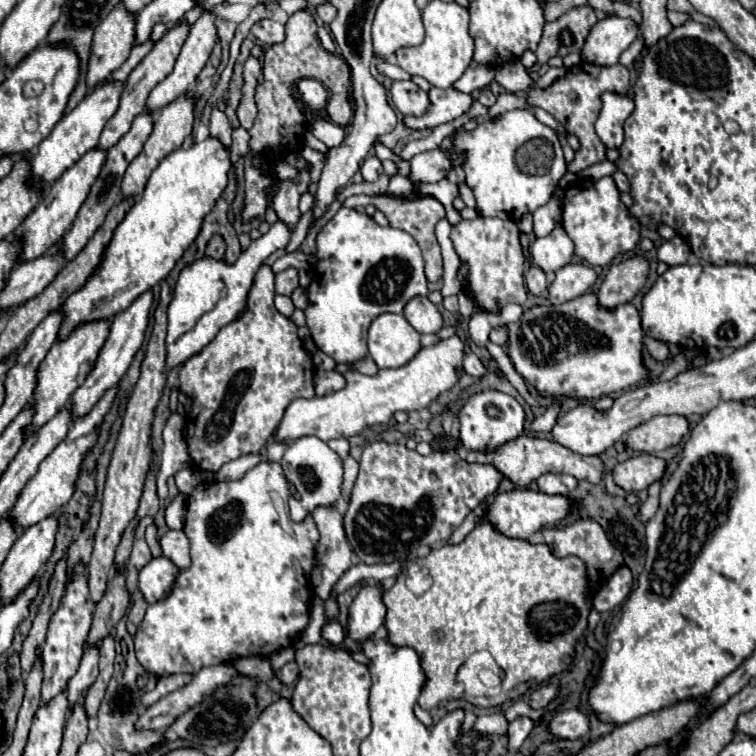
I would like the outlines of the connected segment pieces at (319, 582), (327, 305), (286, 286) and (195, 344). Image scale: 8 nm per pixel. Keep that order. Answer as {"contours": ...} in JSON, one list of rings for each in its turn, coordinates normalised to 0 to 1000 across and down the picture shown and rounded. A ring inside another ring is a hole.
{"contours":[[[[418,672],[418,677],[413,677],[413,685],[423,704],[413,772],[418,788],[431,794],[439,783],[439,775],[466,749],[466,728],[455,706],[452,680],[444,672]]],[[[450,275],[442,283],[442,288],[434,291],[421,307],[415,339],[421,347],[410,360],[413,373],[405,384],[407,386],[407,407],[402,410],[405,431],[413,442],[415,455],[429,468],[442,474],[444,481],[471,481],[474,476],[481,476],[487,471],[484,439],[497,418],[508,413],[529,415],[542,394],[566,389],[566,373],[561,365],[561,341],[545,312],[519,299],[513,302],[500,299],[495,288],[487,286],[484,280]]],[[[381,354],[381,357],[365,362],[365,370],[362,370],[365,389],[384,392],[392,381],[394,381],[394,360],[392,360],[392,354]]],[[[365,291],[352,310],[341,317],[333,317],[325,331],[317,333],[315,344],[302,349],[296,341],[286,344],[267,339],[246,354],[241,354],[235,373],[230,378],[230,394],[222,405],[222,444],[220,444],[220,487],[241,484],[254,471],[265,468],[283,447],[296,429],[310,426],[325,405],[328,386],[336,370],[341,352],[368,328],[378,328],[384,317],[384,302]]]]}

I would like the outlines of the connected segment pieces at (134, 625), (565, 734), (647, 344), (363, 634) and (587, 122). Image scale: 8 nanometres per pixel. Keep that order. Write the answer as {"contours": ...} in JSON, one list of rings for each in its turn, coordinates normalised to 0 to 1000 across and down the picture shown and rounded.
{"contours":[[[[180,791],[180,794],[175,796],[175,804],[172,804],[172,810],[169,810],[169,836],[172,836],[175,841],[180,839],[180,833],[183,833],[183,828],[185,828],[188,817],[190,817],[190,812],[193,812],[193,804],[196,804],[196,799],[193,799],[190,791]]],[[[738,939],[722,958],[722,966],[738,976],[772,976],[780,966],[780,955],[767,939]]],[[[852,444],[849,455],[852,455],[852,460],[857,463],[857,468],[860,468],[865,476],[878,479],[881,474],[886,474],[886,463],[884,463],[881,455],[876,455],[876,452],[870,452],[870,450],[862,450],[860,444]]],[[[481,772],[463,799],[460,836],[468,849],[481,849],[508,823],[511,802],[505,796],[505,775]]],[[[770,82],[759,90],[754,90],[743,103],[730,108],[725,116],[701,116],[696,124],[698,138],[720,143],[725,151],[730,151],[749,172],[751,177],[762,180],[767,185],[767,198],[762,198],[762,206],[757,214],[751,214],[751,228],[765,230],[772,222],[802,212],[802,193],[794,188],[794,183],[786,175],[786,161],[794,148],[794,124],[799,119],[820,119],[820,124],[828,124],[833,116],[833,95],[823,85],[812,87],[788,87],[780,82]]]]}

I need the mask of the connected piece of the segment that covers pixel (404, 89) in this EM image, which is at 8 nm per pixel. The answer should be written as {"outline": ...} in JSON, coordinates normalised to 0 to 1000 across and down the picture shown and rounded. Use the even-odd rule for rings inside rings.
{"outline":[[[521,106],[516,114],[516,130],[532,151],[561,151],[566,143],[566,124],[558,122],[545,106]]]}

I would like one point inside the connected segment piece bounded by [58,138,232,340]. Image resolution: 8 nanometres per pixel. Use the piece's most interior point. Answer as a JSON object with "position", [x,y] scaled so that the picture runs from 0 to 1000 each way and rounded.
{"position":[208,304]}

